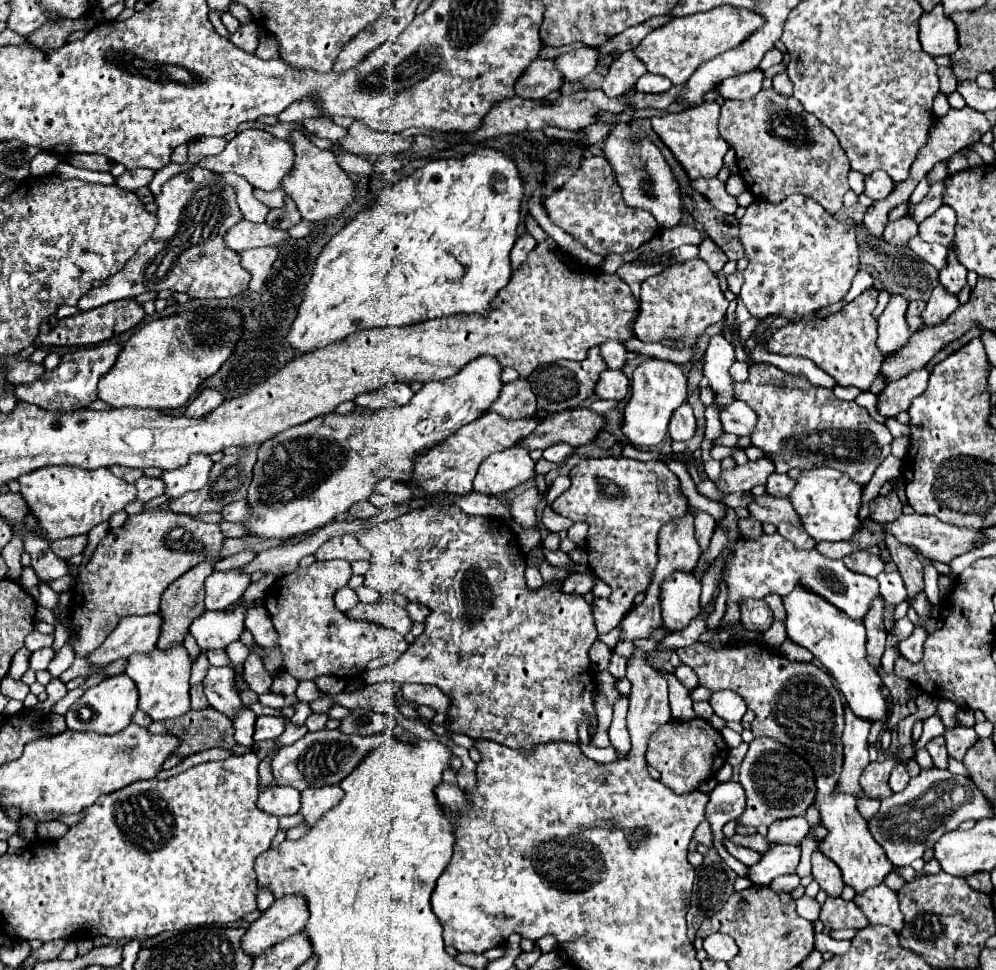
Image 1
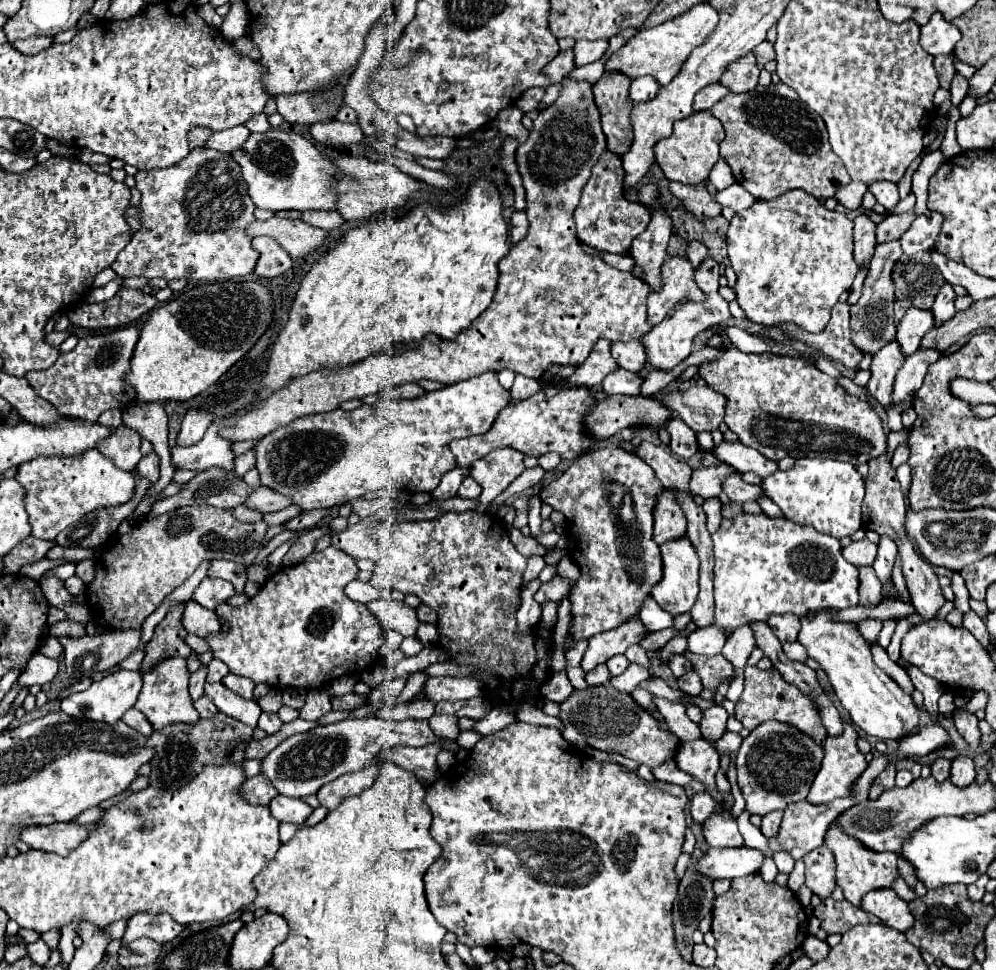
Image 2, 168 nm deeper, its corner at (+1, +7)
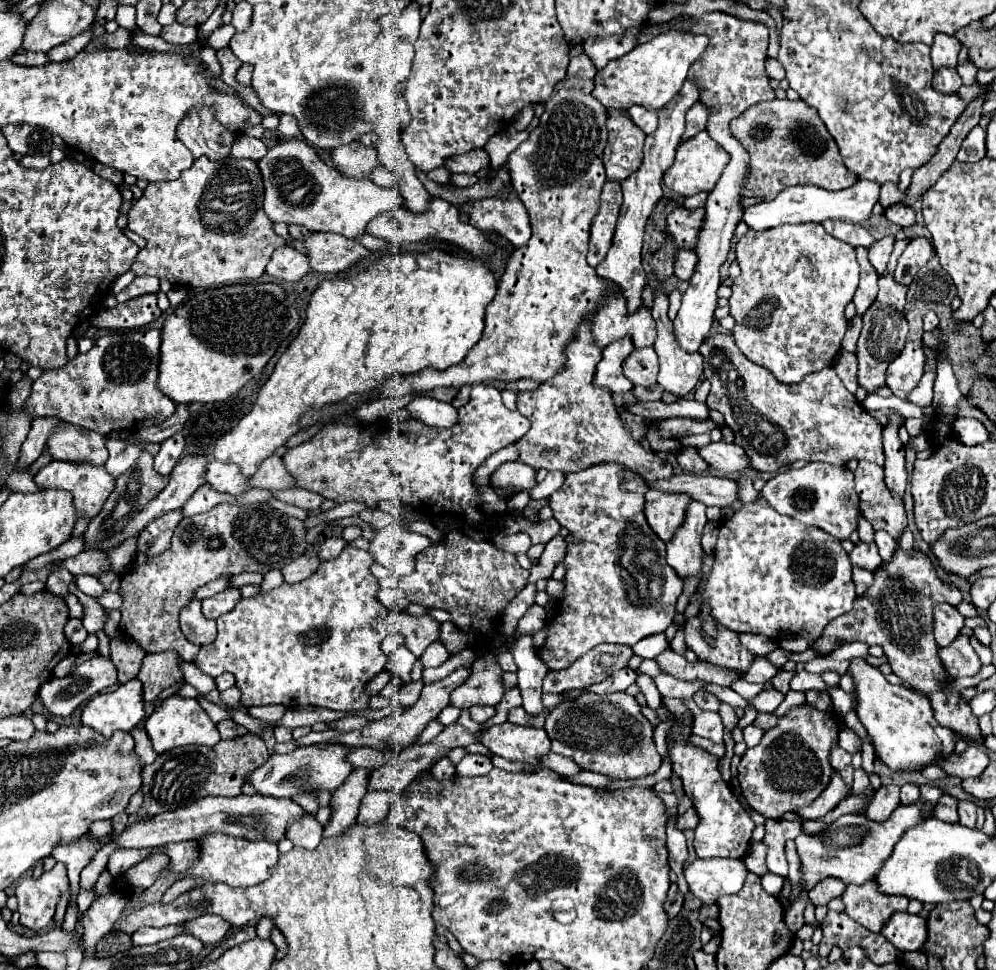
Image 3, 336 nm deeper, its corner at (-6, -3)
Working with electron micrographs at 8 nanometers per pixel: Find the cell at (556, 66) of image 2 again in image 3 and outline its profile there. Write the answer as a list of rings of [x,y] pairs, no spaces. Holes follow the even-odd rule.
[[[585,53],[573,57],[573,59],[571,59],[571,65],[569,65],[569,69],[567,69],[567,75],[577,75],[577,77],[581,77],[581,79],[593,79],[595,73],[597,73],[597,69],[595,69],[593,61],[591,61]]]

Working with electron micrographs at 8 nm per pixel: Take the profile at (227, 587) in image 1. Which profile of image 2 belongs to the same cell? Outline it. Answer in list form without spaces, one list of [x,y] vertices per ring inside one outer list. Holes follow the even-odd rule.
[[[206,577],[194,591],[192,599],[196,603],[200,603],[202,607],[206,609],[216,609],[220,603],[224,603],[226,599],[230,599],[234,595],[234,587],[224,581],[224,579],[212,579],[212,577]]]

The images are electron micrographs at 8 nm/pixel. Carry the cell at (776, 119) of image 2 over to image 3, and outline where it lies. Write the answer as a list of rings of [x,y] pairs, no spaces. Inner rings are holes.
[[[801,99],[757,103],[731,121],[731,131],[751,155],[751,197],[763,197],[767,201],[789,185],[817,185],[829,191],[841,191],[857,181],[857,175],[845,167],[837,143],[817,111]]]

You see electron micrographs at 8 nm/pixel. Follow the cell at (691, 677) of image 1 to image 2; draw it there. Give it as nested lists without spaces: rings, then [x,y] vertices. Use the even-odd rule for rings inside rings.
[[[688,671],[684,673],[682,677],[678,677],[678,687],[690,695],[698,695],[702,691],[702,683],[700,683],[700,677],[698,673],[694,671]]]

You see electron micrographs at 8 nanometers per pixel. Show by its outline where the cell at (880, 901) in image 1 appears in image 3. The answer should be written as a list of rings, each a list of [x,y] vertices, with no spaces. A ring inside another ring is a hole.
[[[899,913],[881,931],[899,951],[919,951],[927,941],[927,921],[919,915]]]

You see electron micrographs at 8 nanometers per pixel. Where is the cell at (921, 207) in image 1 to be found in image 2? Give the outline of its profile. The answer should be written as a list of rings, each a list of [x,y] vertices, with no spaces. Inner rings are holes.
[[[906,211],[900,215],[888,215],[886,219],[882,219],[878,223],[876,229],[876,243],[884,243],[884,241],[892,241],[892,239],[900,239],[902,233],[906,233],[912,225],[912,221],[916,219],[916,211]]]

